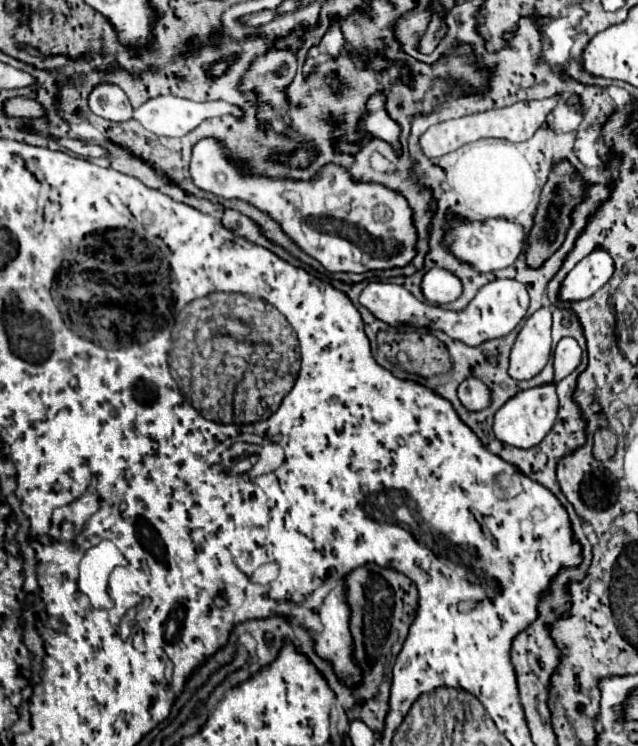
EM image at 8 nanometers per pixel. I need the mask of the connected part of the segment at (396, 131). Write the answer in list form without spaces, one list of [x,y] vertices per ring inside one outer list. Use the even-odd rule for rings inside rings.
[[[382,92],[374,94],[366,102],[366,114],[358,122],[358,134],[360,136],[372,136],[388,142],[394,152],[402,154],[402,144],[398,142],[402,132],[402,126],[394,122],[386,112],[386,96]]]

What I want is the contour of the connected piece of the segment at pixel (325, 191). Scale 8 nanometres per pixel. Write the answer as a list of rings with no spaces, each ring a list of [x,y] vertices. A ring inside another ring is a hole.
[[[202,138],[192,148],[190,178],[204,192],[226,200],[238,198],[266,212],[292,242],[328,272],[364,274],[370,270],[404,268],[416,256],[418,232],[406,198],[398,190],[376,182],[356,182],[344,166],[326,164],[310,180],[246,174],[244,166],[230,156],[220,140]]]

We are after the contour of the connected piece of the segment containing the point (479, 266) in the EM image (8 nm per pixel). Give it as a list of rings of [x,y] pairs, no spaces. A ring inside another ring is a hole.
[[[450,218],[448,222],[448,234],[446,244],[452,250],[452,254],[468,262],[478,272],[496,272],[502,268],[508,268],[522,252],[524,248],[524,230],[518,224],[512,224],[508,220],[486,220],[486,222],[464,222],[462,218]]]

